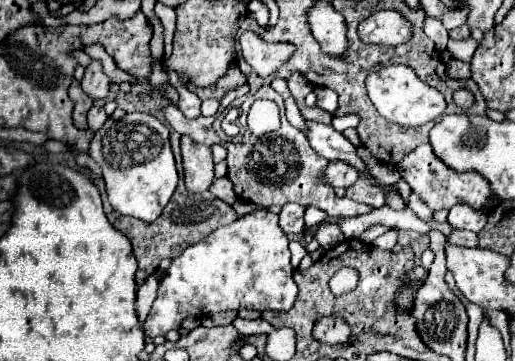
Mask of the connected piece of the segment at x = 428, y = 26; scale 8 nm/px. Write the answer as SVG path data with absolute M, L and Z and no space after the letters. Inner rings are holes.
M426 17L424 21L424 33L436 43L438 51L446 49L446 41L448 41L448 31L444 29L444 25L440 23L440 19L434 17Z

